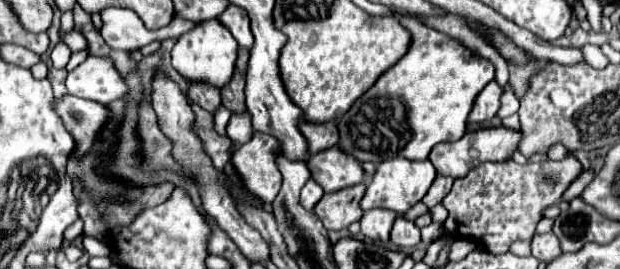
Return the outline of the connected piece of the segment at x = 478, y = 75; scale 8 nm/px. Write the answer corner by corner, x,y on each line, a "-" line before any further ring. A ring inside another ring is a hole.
399,16
399,20
407,26
407,30
413,36
409,52
393,68
389,68
339,120
339,146
361,162
371,160
379,164
395,156
403,156
409,160
427,160
435,144
459,140
465,134
467,118
477,94
495,77
495,68
489,60
475,56
475,50
465,48
455,38
449,38
429,28
419,20
403,16

